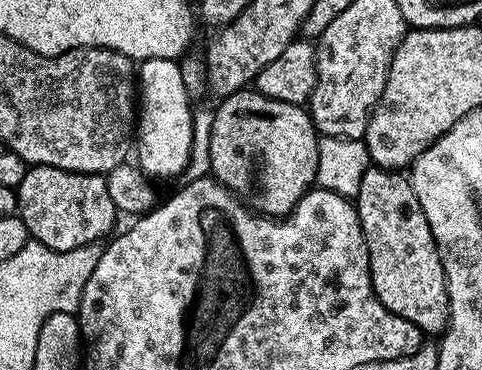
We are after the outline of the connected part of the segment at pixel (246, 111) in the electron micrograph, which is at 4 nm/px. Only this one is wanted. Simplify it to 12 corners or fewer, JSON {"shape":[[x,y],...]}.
{"shape":[[256,90],[221,101],[213,179],[287,216],[316,184],[303,105]]}

